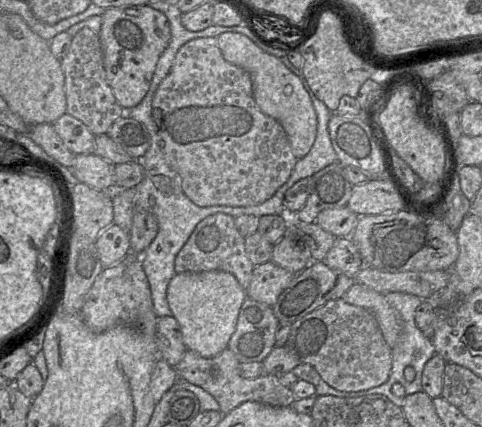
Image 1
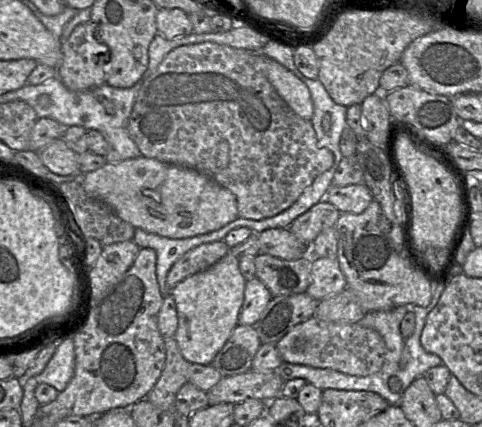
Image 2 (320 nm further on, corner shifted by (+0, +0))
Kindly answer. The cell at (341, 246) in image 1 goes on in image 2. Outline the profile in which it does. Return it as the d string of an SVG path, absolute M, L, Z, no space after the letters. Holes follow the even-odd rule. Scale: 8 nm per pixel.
M314 257L311 264L310 284L306 293L317 301L339 294L347 288L338 259Z

